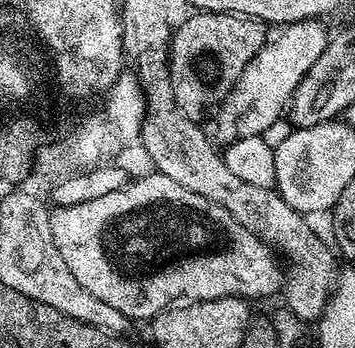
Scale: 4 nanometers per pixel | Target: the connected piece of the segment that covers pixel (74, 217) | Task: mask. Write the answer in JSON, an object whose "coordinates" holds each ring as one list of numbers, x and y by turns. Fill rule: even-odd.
{"coordinates":[[150,174,144,179,132,178,122,191,51,211,53,245,57,245,61,261,69,265,69,273,77,277,81,289,97,297,97,301,113,305,128,321,150,321,170,307,188,307,191,303,221,297,256,301,284,290,285,271,279,268,280,256,269,244,249,233,221,205,185,189,185,185,177,185,169,177]]}

